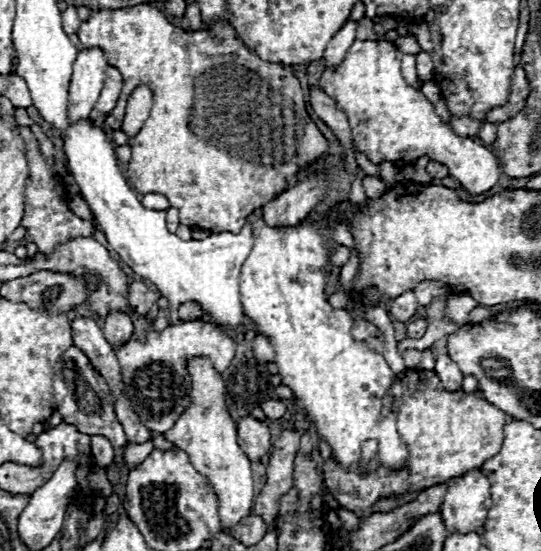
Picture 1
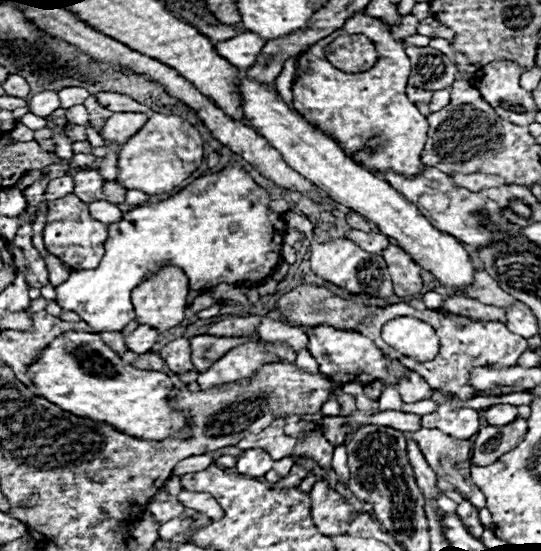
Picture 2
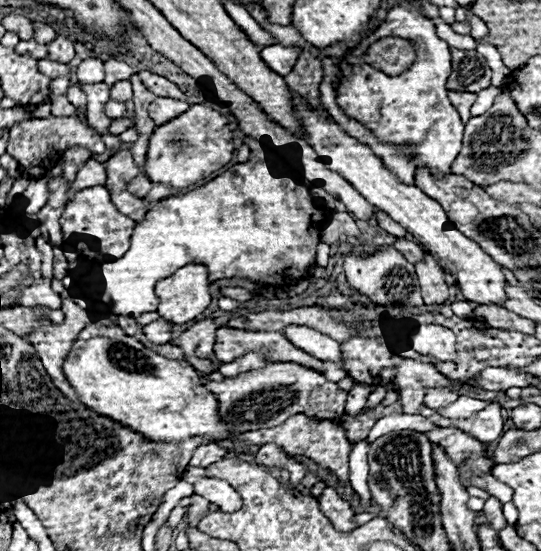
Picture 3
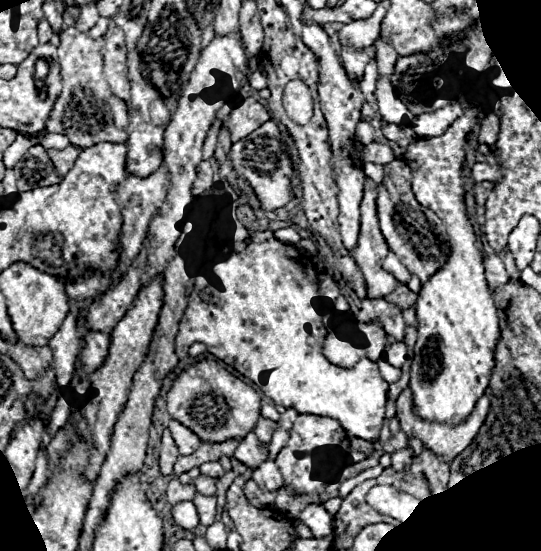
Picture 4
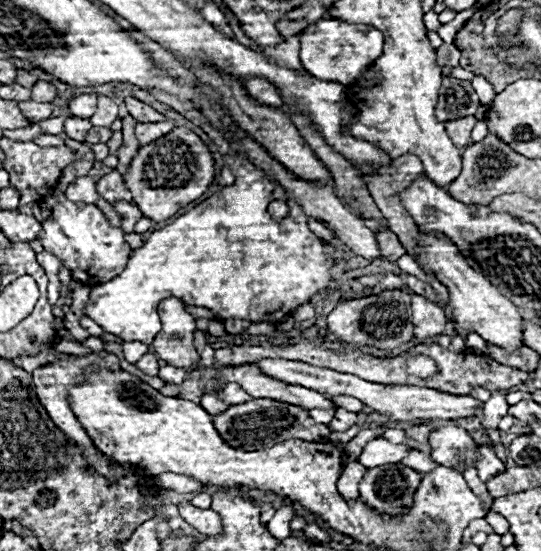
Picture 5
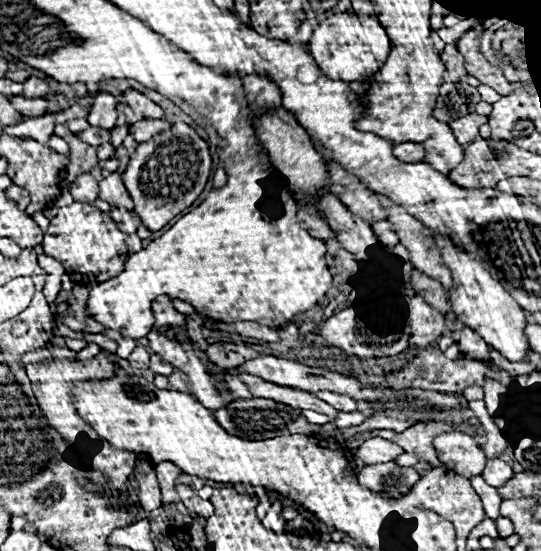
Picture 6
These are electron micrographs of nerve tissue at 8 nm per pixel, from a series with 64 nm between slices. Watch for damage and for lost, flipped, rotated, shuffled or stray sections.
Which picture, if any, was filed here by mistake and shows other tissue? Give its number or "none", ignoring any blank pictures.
1

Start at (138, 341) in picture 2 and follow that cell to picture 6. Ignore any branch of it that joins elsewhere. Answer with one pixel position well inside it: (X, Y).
(140, 358)

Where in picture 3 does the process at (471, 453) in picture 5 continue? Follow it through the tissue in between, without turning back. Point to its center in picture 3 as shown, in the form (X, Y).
(436, 399)

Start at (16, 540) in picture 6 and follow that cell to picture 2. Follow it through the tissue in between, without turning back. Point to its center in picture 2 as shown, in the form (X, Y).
(4, 529)

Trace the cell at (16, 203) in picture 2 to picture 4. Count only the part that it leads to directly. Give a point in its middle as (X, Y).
(321, 523)

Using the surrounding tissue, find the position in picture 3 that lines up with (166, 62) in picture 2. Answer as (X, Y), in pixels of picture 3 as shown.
(214, 58)

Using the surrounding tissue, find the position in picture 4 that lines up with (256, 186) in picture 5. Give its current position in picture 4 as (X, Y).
(193, 323)

